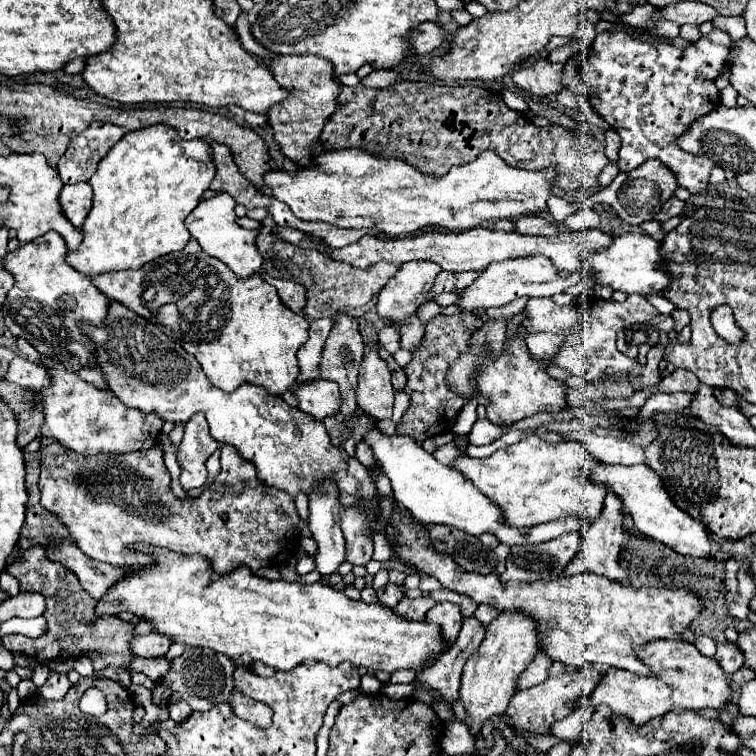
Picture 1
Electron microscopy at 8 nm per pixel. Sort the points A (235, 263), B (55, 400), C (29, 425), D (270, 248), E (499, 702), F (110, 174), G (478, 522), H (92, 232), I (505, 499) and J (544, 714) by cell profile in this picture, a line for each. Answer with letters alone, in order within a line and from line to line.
A
B
C
D
E
F H
G
I
J

